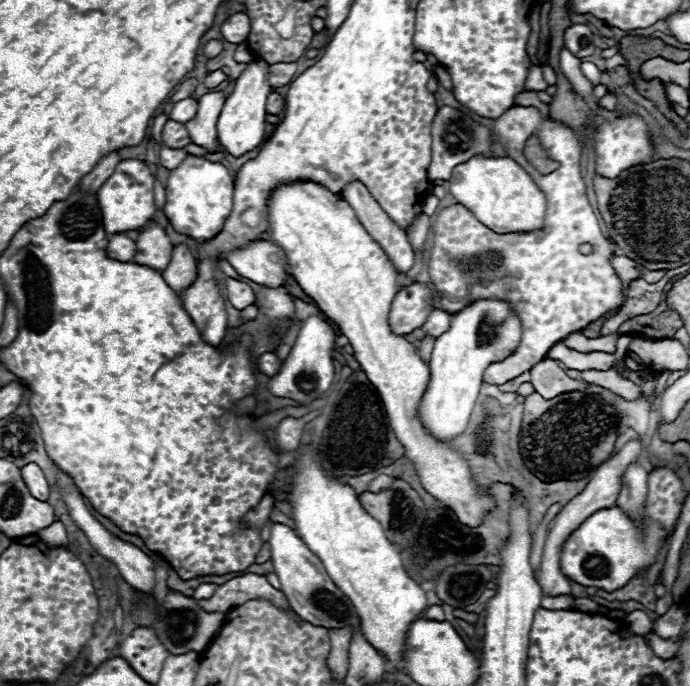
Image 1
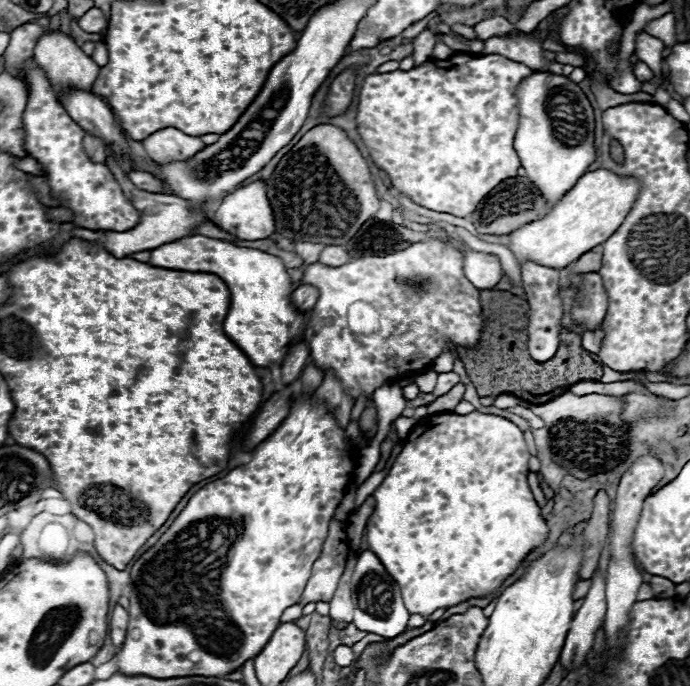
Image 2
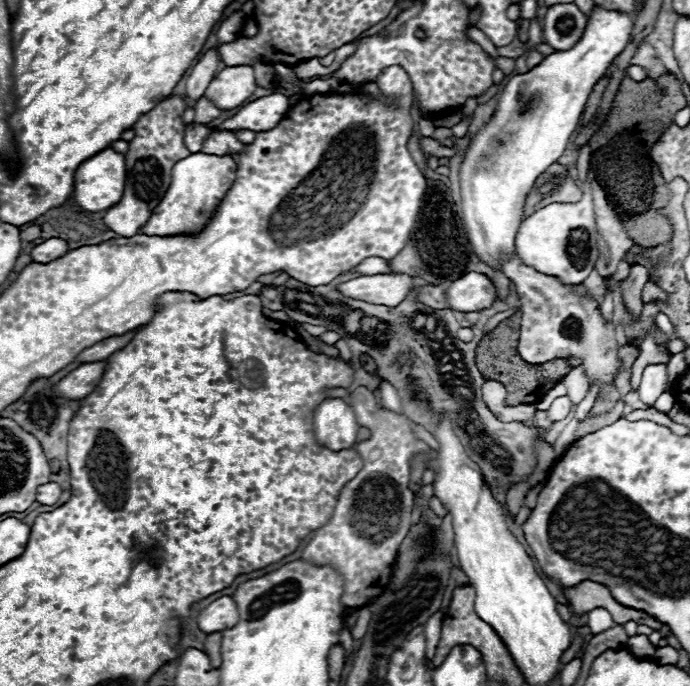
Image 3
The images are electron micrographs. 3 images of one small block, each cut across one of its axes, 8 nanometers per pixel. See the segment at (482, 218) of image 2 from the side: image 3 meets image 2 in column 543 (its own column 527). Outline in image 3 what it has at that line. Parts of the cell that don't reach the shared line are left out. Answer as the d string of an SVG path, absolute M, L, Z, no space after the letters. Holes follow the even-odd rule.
M552 164L540 178L536 178L526 202L524 202L524 216L534 214L540 210L540 206L546 206L548 202L578 202L582 198L582 192L570 178L570 174L558 166Z

